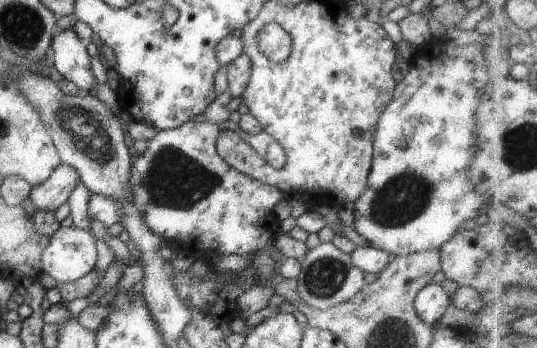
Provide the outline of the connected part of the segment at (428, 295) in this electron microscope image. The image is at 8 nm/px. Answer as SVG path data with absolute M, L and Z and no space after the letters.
M427 284L414 299L414 309L418 318L426 324L437 327L450 305L446 291L441 285Z

